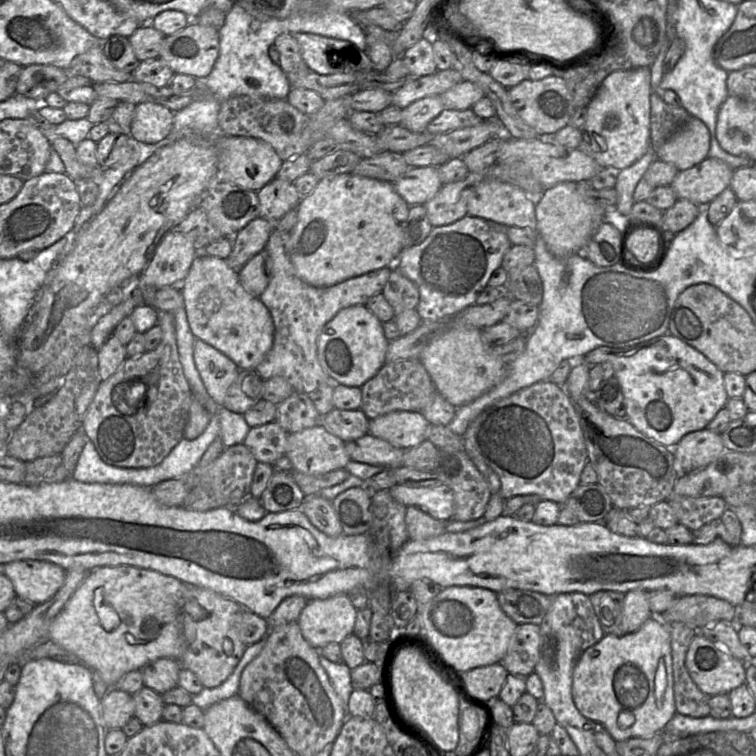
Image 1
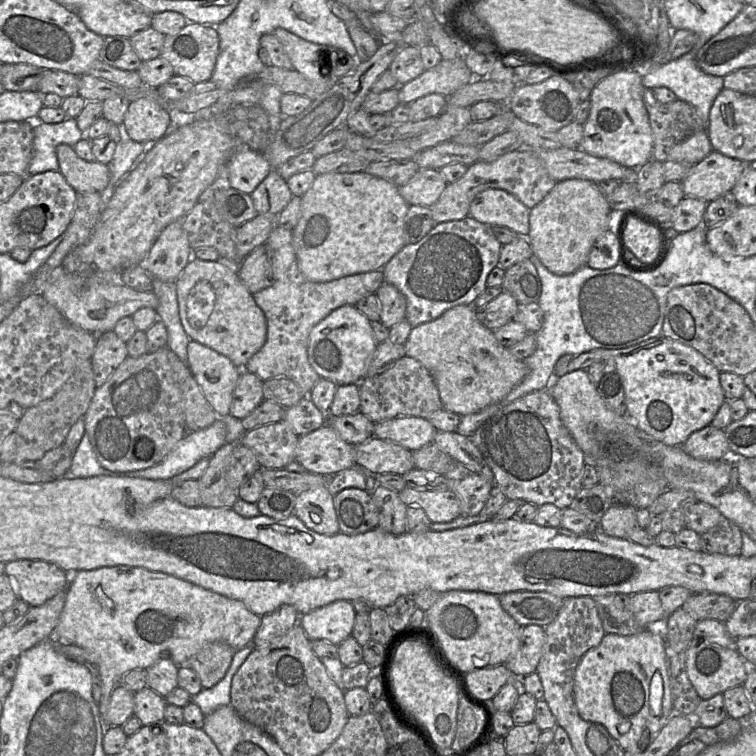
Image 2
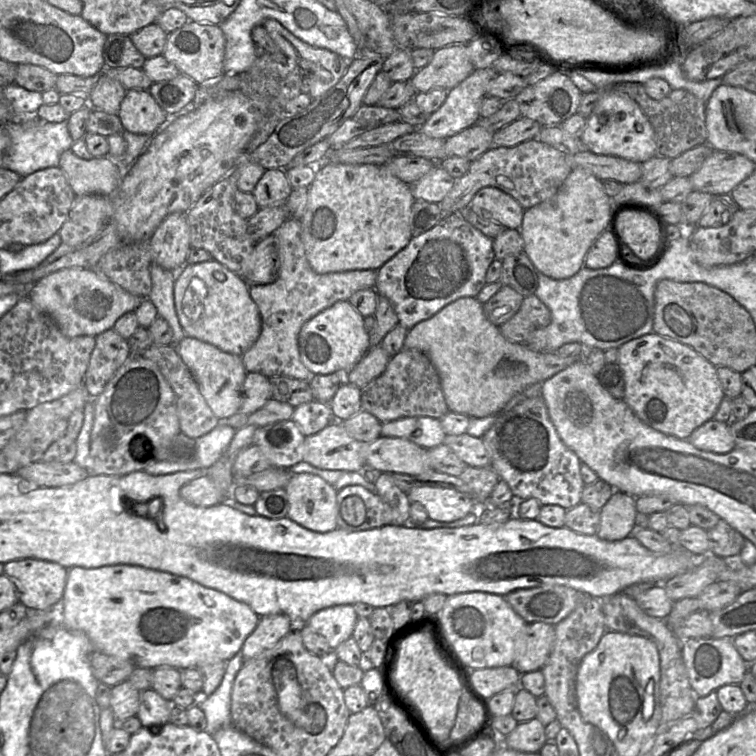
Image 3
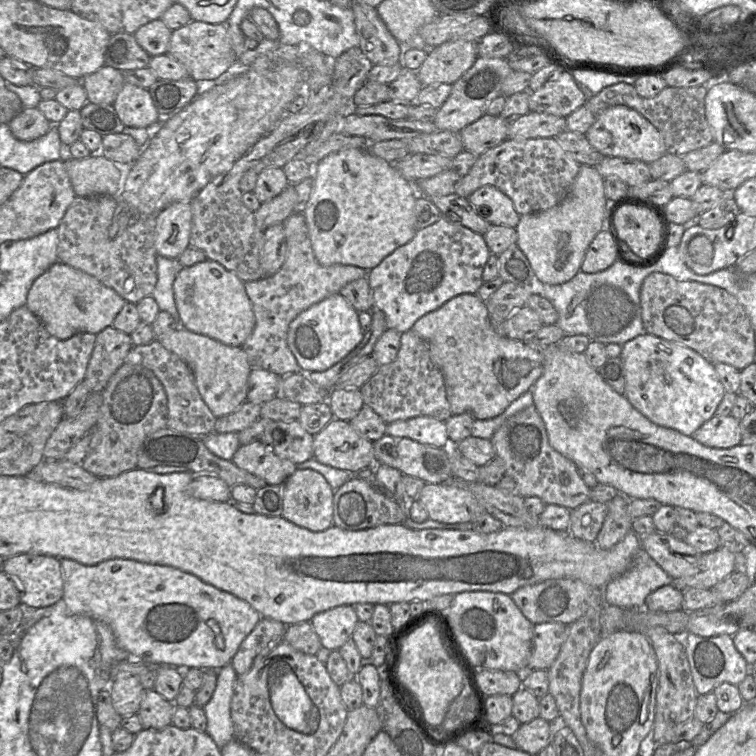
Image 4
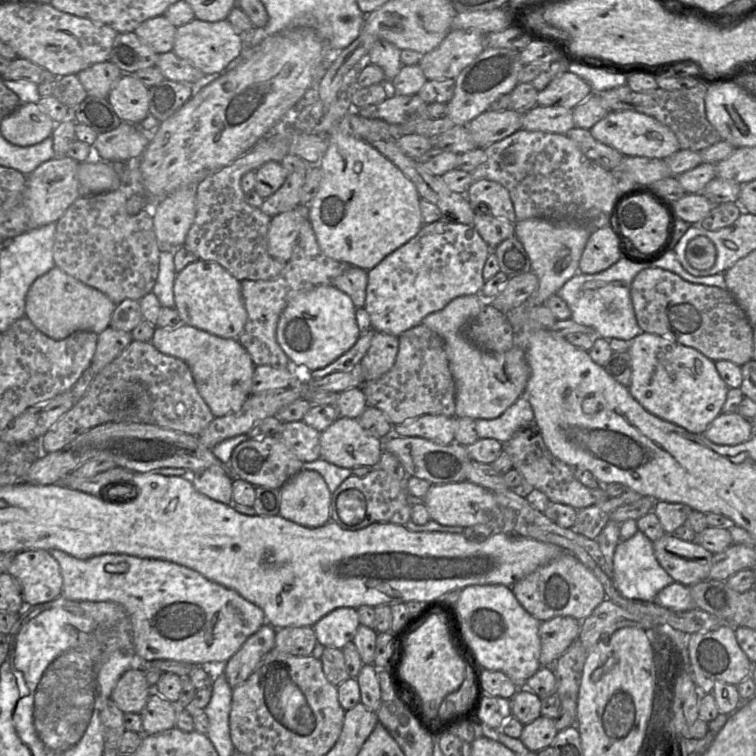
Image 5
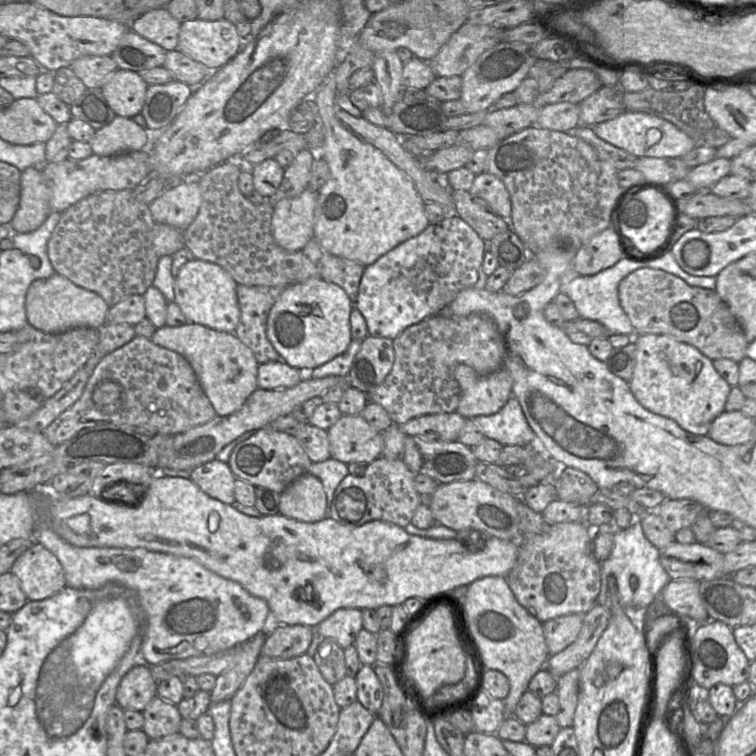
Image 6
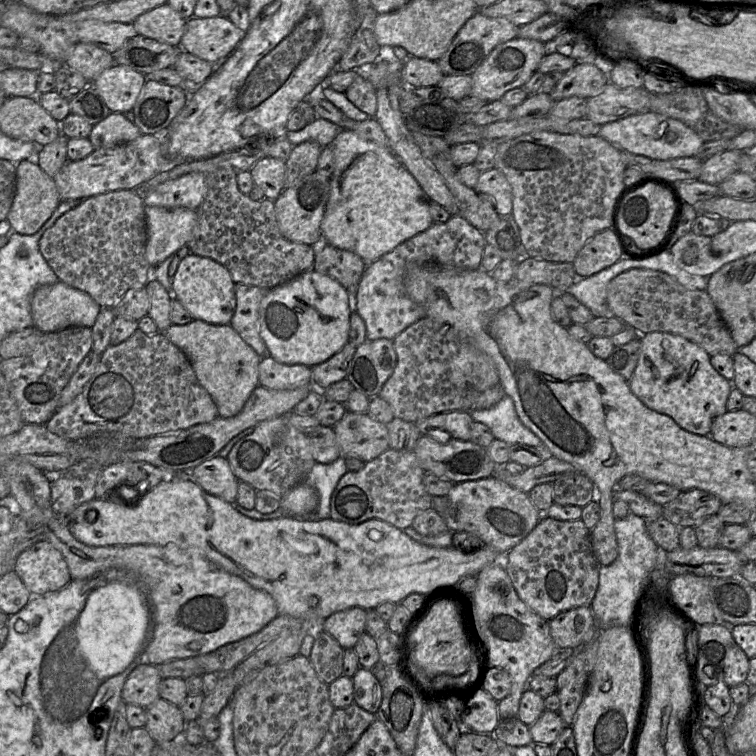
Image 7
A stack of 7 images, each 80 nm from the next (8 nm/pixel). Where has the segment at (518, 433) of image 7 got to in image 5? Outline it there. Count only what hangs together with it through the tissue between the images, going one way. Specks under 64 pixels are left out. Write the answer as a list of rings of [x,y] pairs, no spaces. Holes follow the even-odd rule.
[[[521,395],[499,417],[477,419],[475,423],[479,438],[493,438],[505,443],[519,430],[534,426],[534,413],[527,396]]]

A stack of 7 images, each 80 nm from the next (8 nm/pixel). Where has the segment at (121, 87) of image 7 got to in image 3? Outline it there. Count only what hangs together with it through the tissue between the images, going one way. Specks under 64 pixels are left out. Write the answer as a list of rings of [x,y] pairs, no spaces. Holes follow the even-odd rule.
[[[140,89],[127,90],[118,116],[125,131],[150,136],[168,119],[150,92]]]

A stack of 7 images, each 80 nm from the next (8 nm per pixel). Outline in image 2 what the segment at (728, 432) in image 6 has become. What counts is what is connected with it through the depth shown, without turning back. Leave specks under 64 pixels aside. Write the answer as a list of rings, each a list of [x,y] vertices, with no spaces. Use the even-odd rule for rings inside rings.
[[[712,425],[693,432],[681,447],[698,460],[718,460],[731,455],[724,430]]]

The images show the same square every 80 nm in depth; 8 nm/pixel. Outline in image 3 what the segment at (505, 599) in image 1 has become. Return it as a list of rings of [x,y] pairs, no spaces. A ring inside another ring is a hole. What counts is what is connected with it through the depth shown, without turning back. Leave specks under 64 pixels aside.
[[[553,585],[518,589],[503,597],[528,624],[543,622],[556,625],[577,607],[584,596],[590,595],[583,595],[581,592],[567,586]]]

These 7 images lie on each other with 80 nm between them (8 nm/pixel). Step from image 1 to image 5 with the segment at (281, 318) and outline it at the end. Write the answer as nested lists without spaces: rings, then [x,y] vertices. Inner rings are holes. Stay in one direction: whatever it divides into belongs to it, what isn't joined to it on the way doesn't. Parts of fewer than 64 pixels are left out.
[[[305,220],[300,228],[297,243],[289,261],[281,273],[269,280],[242,280],[241,293],[247,311],[247,322],[238,341],[247,350],[255,366],[291,368],[288,356],[276,339],[277,325],[289,302],[297,295],[321,285],[331,285],[352,265],[328,257],[320,248],[313,227]]]

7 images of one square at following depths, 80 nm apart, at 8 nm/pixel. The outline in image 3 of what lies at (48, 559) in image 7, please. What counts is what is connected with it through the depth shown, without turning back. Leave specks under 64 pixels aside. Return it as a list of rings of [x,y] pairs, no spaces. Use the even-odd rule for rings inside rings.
[[[25,558],[12,560],[4,564],[3,574],[9,577],[18,591],[19,602],[29,611],[45,611],[59,607],[67,580],[68,569],[56,562]]]

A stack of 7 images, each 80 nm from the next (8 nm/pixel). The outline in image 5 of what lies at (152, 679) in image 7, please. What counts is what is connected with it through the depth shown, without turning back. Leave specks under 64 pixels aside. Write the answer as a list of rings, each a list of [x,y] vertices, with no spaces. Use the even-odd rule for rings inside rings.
[[[134,665],[119,678],[111,698],[123,713],[140,713],[152,692],[153,688],[147,682],[144,669]]]

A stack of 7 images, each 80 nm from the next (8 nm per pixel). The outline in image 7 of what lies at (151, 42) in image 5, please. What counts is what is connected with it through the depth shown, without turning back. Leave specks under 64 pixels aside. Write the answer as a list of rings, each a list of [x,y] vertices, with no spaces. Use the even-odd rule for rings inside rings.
[[[164,3],[143,13],[132,24],[141,36],[180,46],[186,23],[185,18]]]

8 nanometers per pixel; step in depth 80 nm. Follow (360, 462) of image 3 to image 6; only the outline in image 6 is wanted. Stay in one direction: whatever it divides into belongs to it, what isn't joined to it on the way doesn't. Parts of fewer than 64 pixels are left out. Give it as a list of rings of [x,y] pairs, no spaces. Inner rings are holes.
[[[343,415],[328,430],[331,458],[346,464],[362,462],[369,464],[382,456],[383,432],[373,428],[362,415]]]

